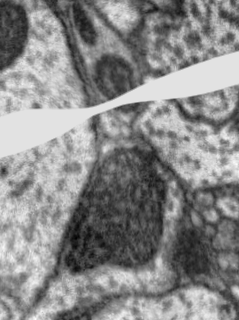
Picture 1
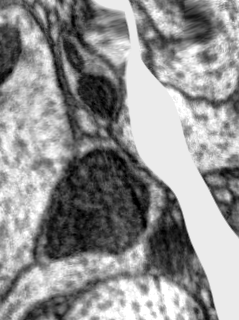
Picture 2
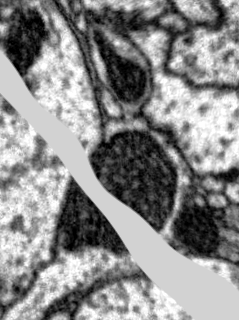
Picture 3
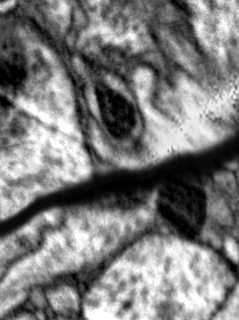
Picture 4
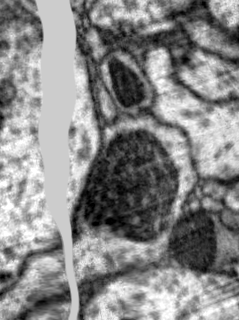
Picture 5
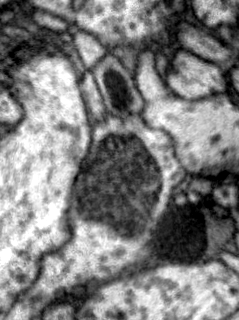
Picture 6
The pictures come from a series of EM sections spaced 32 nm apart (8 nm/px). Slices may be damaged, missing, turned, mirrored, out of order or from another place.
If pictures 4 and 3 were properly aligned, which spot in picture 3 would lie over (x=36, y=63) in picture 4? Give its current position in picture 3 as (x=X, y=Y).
(x=49, y=29)

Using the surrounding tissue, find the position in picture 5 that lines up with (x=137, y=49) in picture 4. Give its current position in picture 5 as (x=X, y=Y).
(x=148, y=26)

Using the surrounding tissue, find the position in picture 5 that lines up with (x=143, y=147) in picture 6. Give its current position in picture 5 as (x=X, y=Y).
(x=157, y=143)

